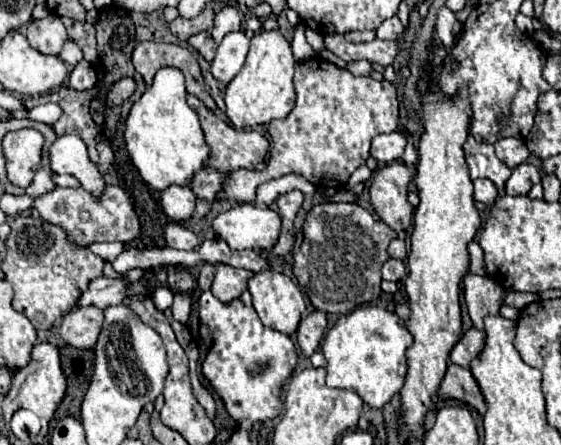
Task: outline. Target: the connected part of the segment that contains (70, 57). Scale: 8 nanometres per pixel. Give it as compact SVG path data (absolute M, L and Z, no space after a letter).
M67 38L67 42L65 42L65 46L63 46L63 50L61 50L59 56L61 56L67 64L77 64L77 62L83 60L81 48L79 48L71 38Z

